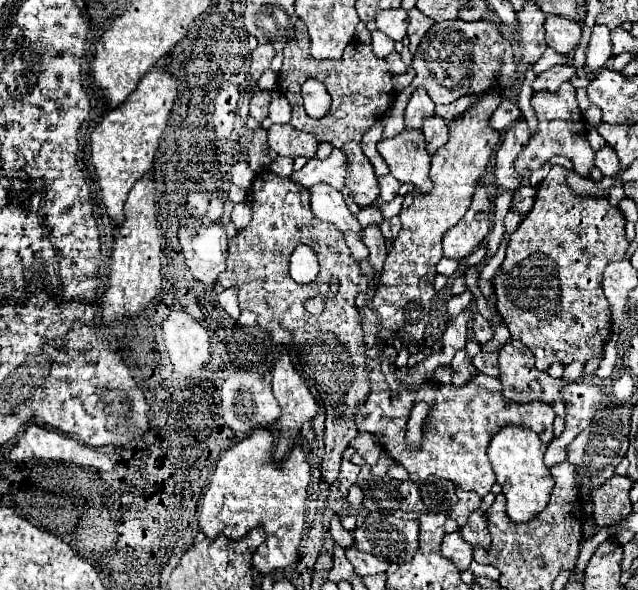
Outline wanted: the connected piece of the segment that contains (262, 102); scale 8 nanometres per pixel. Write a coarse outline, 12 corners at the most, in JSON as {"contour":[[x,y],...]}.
{"contour":[[257,90],[251,96],[249,114],[263,122],[269,114],[271,94]]}

